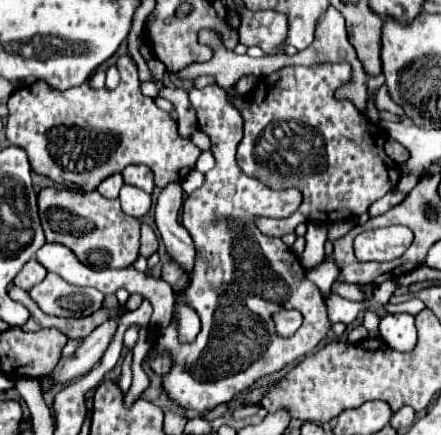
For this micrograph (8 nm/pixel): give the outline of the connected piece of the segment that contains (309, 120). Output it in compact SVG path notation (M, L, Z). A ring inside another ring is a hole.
M319 63L311 67L285 67L279 71L279 81L267 91L267 95L259 101L255 93L251 93L249 103L241 99L233 99L237 109L243 113L245 119L245 135L237 149L237 161L243 173L267 183L269 189L289 189L297 187L303 195L303 203L299 209L285 217L285 219L261 219L257 227L271 237L283 237L293 233L299 223L335 223L335 221L349 221L365 213L371 203L381 199L385 193L397 187L399 183L399 167L391 161L385 151L385 129L373 125L363 113L355 109L351 101L337 101L333 97L335 89L345 85L351 77L349 63Z

